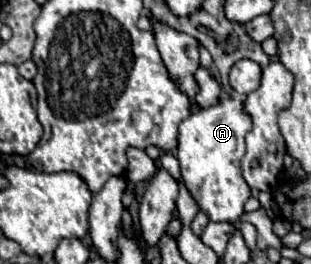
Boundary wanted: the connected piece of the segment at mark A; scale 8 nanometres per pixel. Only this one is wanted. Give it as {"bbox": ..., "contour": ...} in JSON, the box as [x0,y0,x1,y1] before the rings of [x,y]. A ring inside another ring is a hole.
{"bbox":[176,97,252,223],"contour":[[[224,97],[216,107],[192,113],[180,123],[176,157],[180,161],[182,183],[210,221],[236,223],[238,217],[244,213],[242,207],[250,197],[250,187],[242,177],[240,159],[244,155],[244,139],[250,129],[252,121],[244,113],[244,105],[230,97]]]}

